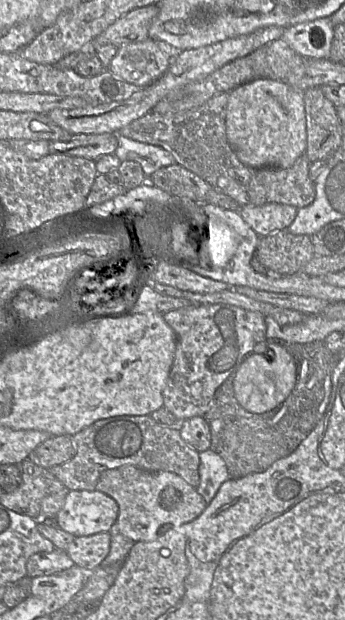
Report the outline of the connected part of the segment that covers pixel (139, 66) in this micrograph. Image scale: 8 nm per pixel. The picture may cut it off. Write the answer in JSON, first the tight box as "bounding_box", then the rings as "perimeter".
{"bounding_box":[108,38,169,88],"perimeter":[[[148,38],[118,47],[108,70],[123,81],[144,88],[159,79],[169,65],[169,54]]]}

